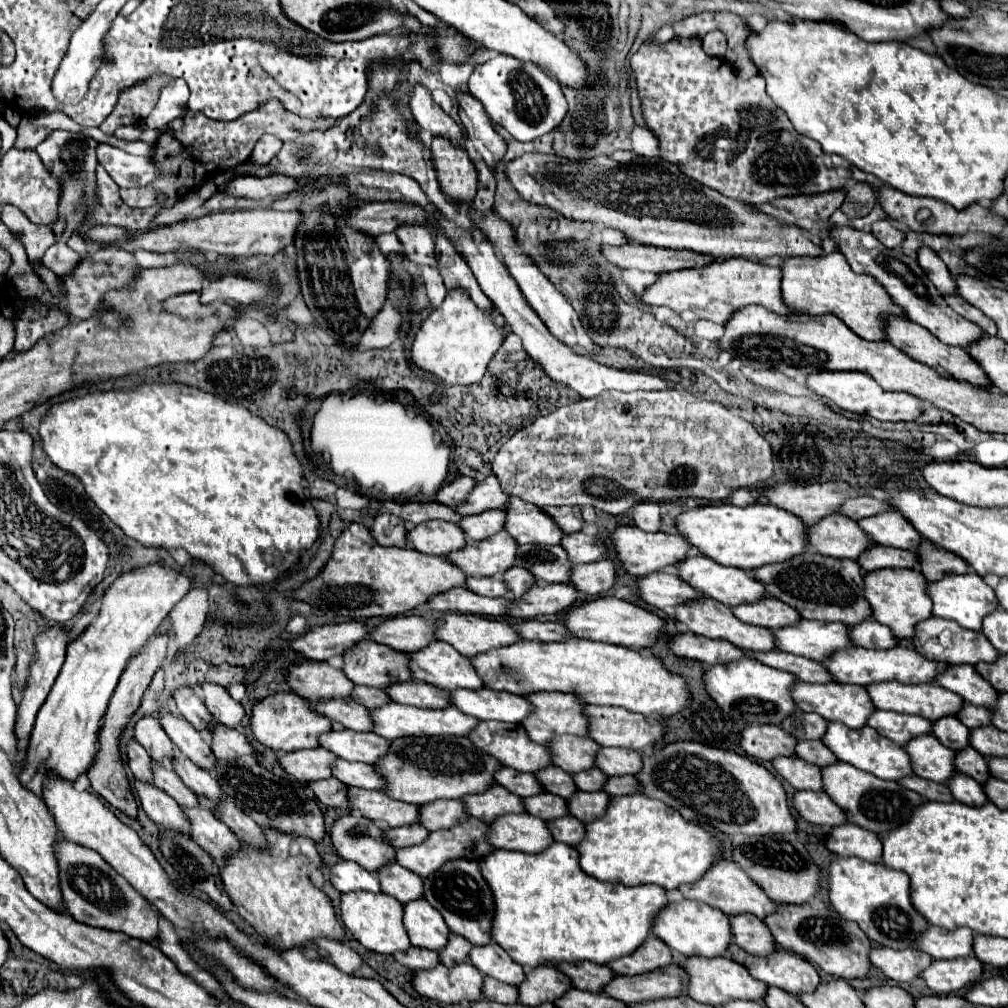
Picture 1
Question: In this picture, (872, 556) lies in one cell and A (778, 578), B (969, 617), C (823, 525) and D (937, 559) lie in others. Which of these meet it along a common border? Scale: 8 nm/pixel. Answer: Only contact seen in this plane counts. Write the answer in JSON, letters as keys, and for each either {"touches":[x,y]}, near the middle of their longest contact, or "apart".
{"A":{"touches":[859,566]},"B":"apart","C":{"touches":[865,550]},"D":{"touches":[917,558]}}

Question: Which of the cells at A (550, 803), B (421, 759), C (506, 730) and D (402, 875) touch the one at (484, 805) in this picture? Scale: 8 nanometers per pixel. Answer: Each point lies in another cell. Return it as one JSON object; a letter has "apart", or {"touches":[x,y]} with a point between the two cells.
{"A":{"touches":[522,804]},"B":{"touches":[477,792]},"C":"apart","D":"apart"}

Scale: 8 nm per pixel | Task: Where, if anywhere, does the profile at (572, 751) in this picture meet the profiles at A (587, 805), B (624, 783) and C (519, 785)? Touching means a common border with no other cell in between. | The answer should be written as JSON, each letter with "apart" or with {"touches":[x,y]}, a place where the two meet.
{"A":"apart","B":"apart","C":"apart"}

